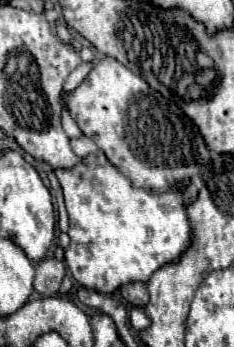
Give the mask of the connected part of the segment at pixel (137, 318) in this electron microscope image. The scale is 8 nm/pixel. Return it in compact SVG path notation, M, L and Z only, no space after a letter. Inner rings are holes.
M133 308L129 314L129 322L135 330L145 330L145 326L149 326L149 318L145 316L145 312L141 308Z

